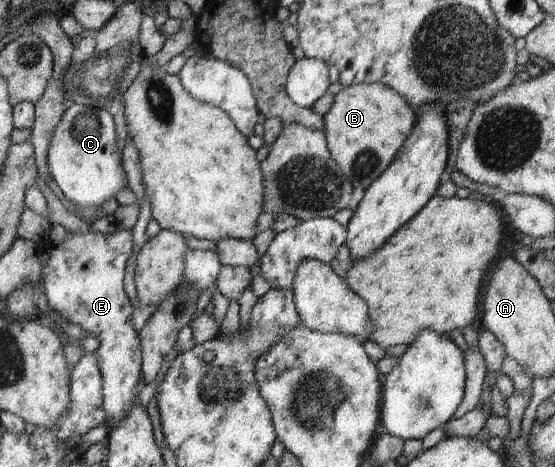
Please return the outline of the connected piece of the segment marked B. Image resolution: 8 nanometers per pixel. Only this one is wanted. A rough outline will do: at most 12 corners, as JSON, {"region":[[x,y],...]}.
{"region":[[344,87],[323,116],[332,158],[366,190],[416,114],[393,88]]}

